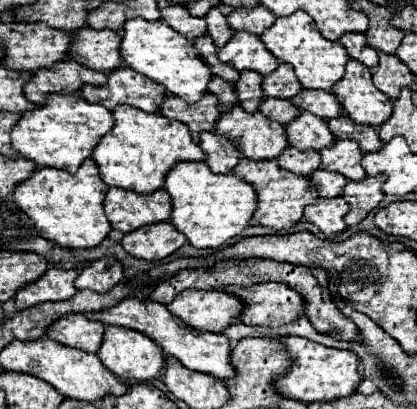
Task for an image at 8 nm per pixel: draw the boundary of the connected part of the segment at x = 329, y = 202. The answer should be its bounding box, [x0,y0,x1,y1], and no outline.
[304,197,348,237]

